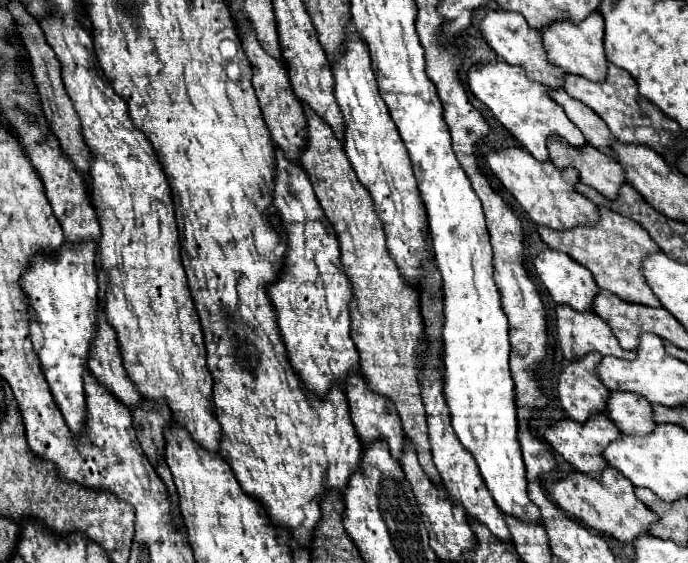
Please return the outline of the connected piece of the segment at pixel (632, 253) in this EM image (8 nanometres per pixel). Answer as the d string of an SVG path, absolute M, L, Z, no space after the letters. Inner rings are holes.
M600 208L600 222L596 226L580 226L572 228L568 232L556 232L550 228L538 228L540 238L558 252L568 254L578 264L586 266L592 274L596 284L602 290L608 290L622 298L624 302L632 304L644 304L644 306L662 306L660 300L654 296L654 292L648 288L642 262L652 252L660 252L660 248L652 242L648 232L634 220L628 220L626 216L620 216L608 208Z

